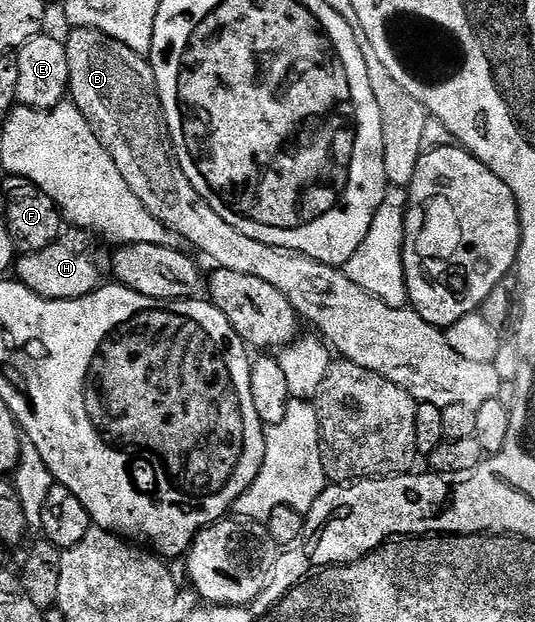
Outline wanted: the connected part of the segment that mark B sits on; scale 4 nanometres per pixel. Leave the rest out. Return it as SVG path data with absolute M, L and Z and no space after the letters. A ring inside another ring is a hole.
M77 27L69 30L70 38L65 38L64 44L66 54L68 55L68 75L70 76L70 88L68 90L69 100L74 104L81 113L88 119L88 123L94 128L94 134L100 139L100 143L108 151L108 155L112 159L112 163L116 163L120 175L124 175L124 183L128 183L128 187L132 191L132 195L136 195L136 199L140 199L140 203L144 203L144 207L158 221L162 222L171 233L177 233L183 242L187 241L190 245L195 245L204 256L220 269L228 271L237 271L240 275L256 275L256 279L264 279L264 283L272 283L272 287L276 287L276 291L280 291L280 295L284 295L284 299L288 299L288 303L292 303L292 307L297 311L299 318L303 322L306 321L310 325L315 325L319 329L321 340L341 360L356 363L356 367L364 367L368 371L372 371L376 375L380 375L384 379L388 379L388 383L396 383L396 387L400 387L404 391L408 391L408 395L412 395L414 400L421 403L427 401L433 405L438 405L442 409L449 405L459 405L460 407L480 408L484 403L495 400L499 396L498 392L504 389L503 381L500 376L496 375L496 368L488 363L472 363L469 359L463 359L462 356L456 355L456 351L452 351L452 347L448 347L448 339L445 332L438 329L432 323L428 323L424 319L420 319L420 315L412 307L403 307L397 309L391 305L385 305L376 295L372 295L368 291L364 291L364 287L360 287L356 283L352 283L352 279L341 268L325 265L316 259L312 259L303 253L297 253L291 249L284 247L272 247L268 243L260 243L256 239L248 239L248 235L240 235L240 231L236 231L236 227L232 227L232 223L228 223L224 219L220 219L220 215L216 215L216 211L212 211L212 207L208 207L208 203L196 191L196 187L192 187L192 183L188 183L188 175L184 175L184 171L178 162L178 156L174 154L174 144L170 138L168 131L168 123L166 116L162 110L162 100L158 94L158 84L156 83L156 75L152 71L149 60L143 54L132 51L132 47L124 47L124 43L120 43L116 39L112 39L108 35L104 35L95 29L80 29Z

